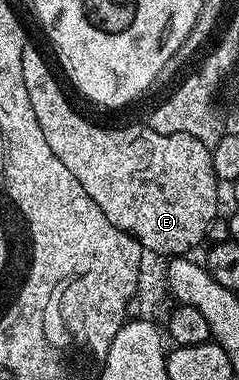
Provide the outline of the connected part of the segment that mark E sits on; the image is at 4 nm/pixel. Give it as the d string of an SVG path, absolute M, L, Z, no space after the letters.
M28 46L21 54L21 74L25 77L25 90L29 93L29 102L33 102L33 114L37 114L37 126L41 126L41 134L45 134L45 142L49 142L49 150L53 150L53 154L58 158L59 163L65 166L65 170L69 170L69 174L73 174L73 178L77 178L77 182L81 182L81 186L85 190L85 194L89 194L89 198L93 198L93 202L99 207L99 213L105 218L109 218L109 222L113 226L117 226L123 232L128 232L130 236L134 236L148 253L156 252L162 258L183 258L191 252L200 243L201 245L207 239L207 231L209 230L209 222L213 222L213 218L220 215L219 208L219 188L221 182L215 177L213 170L213 162L211 161L211 148L206 144L197 142L197 138L186 136L185 134L157 134L157 130L153 130L150 126L143 128L139 124L131 124L128 128L102 128L99 124L94 124L91 120L86 120L73 105L67 101L67 96L63 93L64 85L55 81L56 69L47 65L47 60L41 53L35 49L35 46Z

